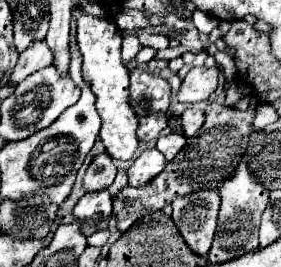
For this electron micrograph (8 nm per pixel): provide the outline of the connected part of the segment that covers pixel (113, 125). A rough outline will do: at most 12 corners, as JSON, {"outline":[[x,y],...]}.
{"outline":[[77,16],[81,74],[97,98],[99,138],[131,160],[139,120],[129,102],[123,34]]}

